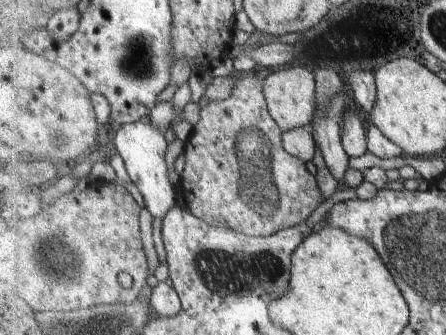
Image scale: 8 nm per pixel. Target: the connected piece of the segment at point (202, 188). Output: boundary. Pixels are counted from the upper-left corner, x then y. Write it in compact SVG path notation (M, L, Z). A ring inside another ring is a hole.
M246 76L237 82L229 99L208 102L201 109L200 122L184 141L186 167L180 176L179 190L190 211L212 226L230 227L251 237L268 237L290 230L303 223L322 202L316 178L306 168L305 162L290 154L283 146L281 125L274 120L267 106L265 79Z

